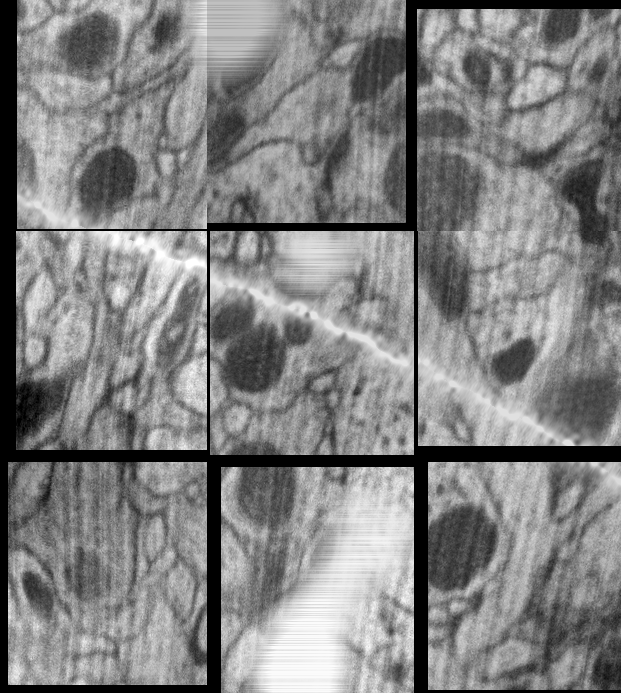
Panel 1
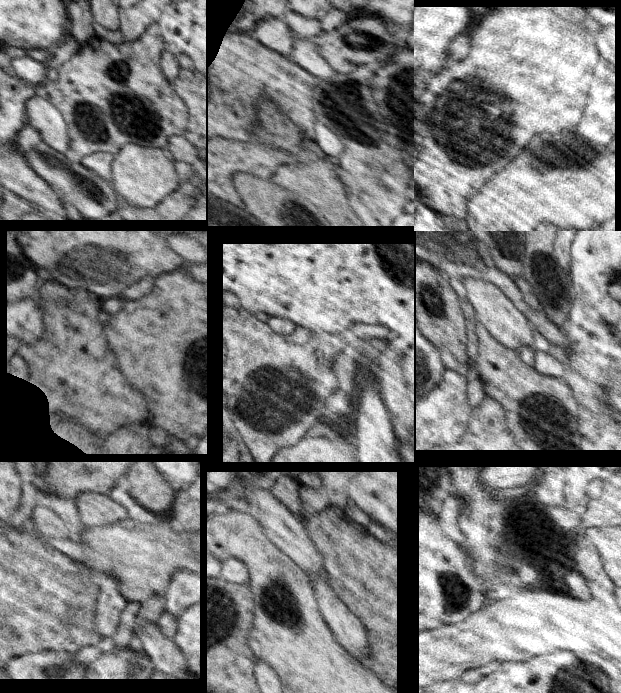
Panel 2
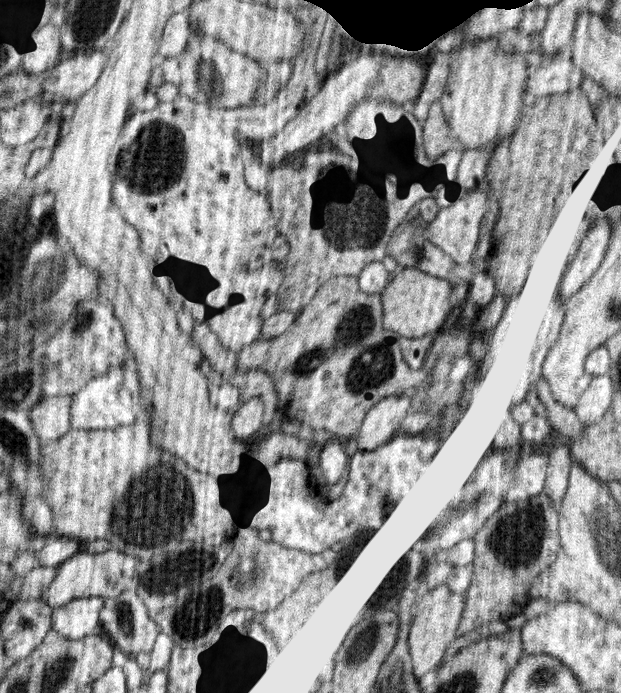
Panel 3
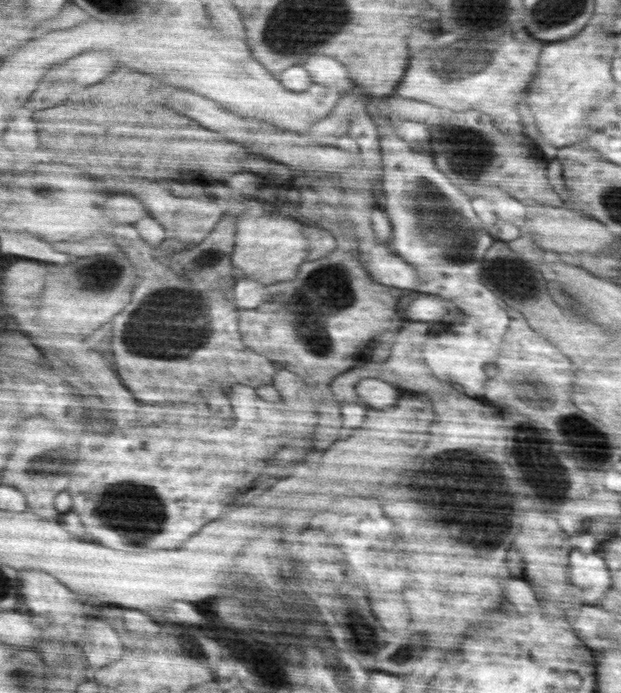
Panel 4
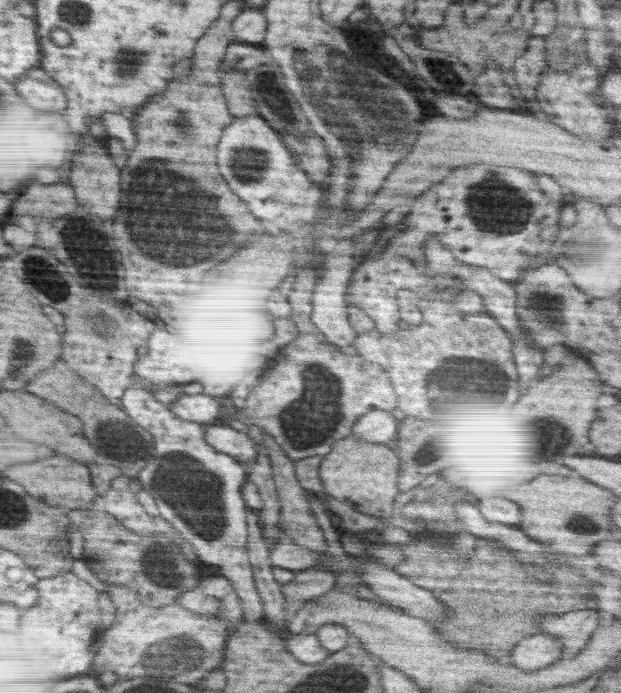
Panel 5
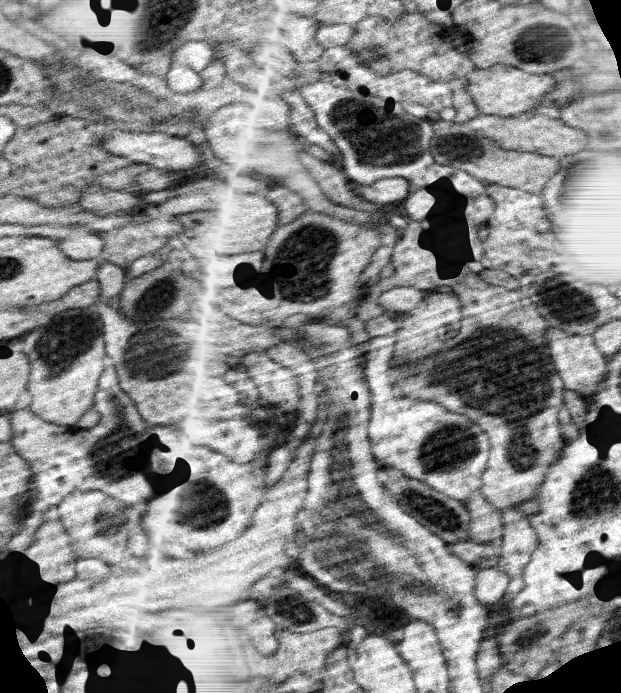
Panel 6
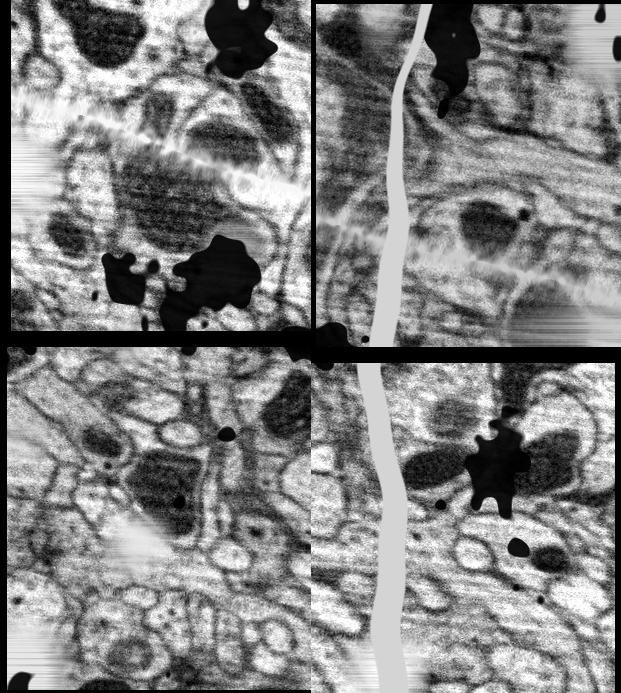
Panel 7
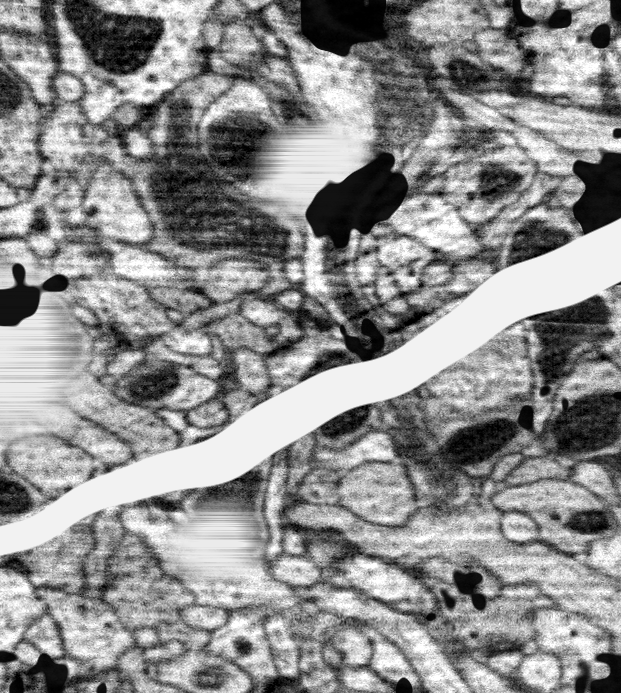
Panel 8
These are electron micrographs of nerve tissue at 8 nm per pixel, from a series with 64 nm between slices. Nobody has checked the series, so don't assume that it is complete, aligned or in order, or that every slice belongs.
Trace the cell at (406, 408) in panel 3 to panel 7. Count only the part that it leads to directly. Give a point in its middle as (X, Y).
(183, 434)

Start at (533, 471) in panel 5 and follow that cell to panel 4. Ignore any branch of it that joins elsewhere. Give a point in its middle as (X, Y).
(101, 243)

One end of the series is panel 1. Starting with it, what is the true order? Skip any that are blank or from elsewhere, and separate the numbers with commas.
1, 2, 3, 4, 5, 6, 7, 8

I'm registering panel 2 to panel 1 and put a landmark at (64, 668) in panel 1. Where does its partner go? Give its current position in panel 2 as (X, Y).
(136, 663)

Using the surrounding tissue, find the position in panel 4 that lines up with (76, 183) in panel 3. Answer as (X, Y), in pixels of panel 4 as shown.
(162, 582)

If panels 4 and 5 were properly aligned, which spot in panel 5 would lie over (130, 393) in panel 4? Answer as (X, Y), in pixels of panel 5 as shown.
(500, 324)

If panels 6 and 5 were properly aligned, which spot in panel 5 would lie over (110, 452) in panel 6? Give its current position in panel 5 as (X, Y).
(552, 313)

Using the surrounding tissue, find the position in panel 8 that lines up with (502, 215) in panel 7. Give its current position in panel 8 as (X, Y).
(510, 170)

